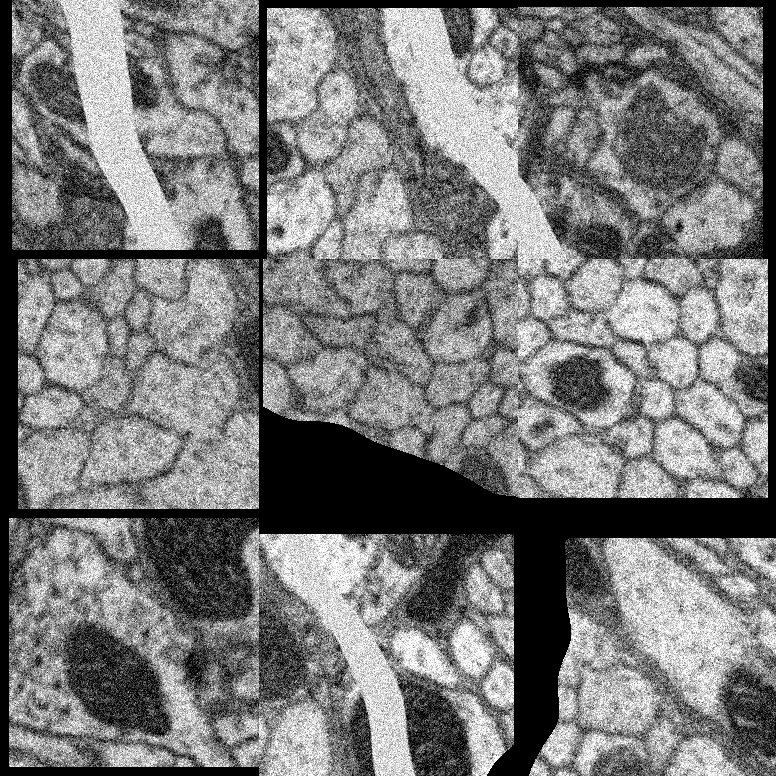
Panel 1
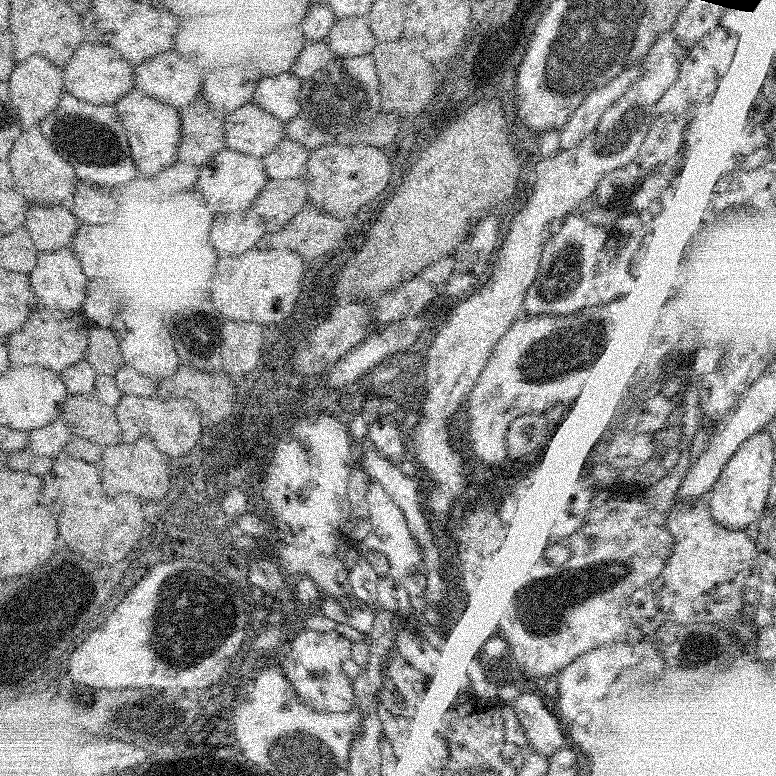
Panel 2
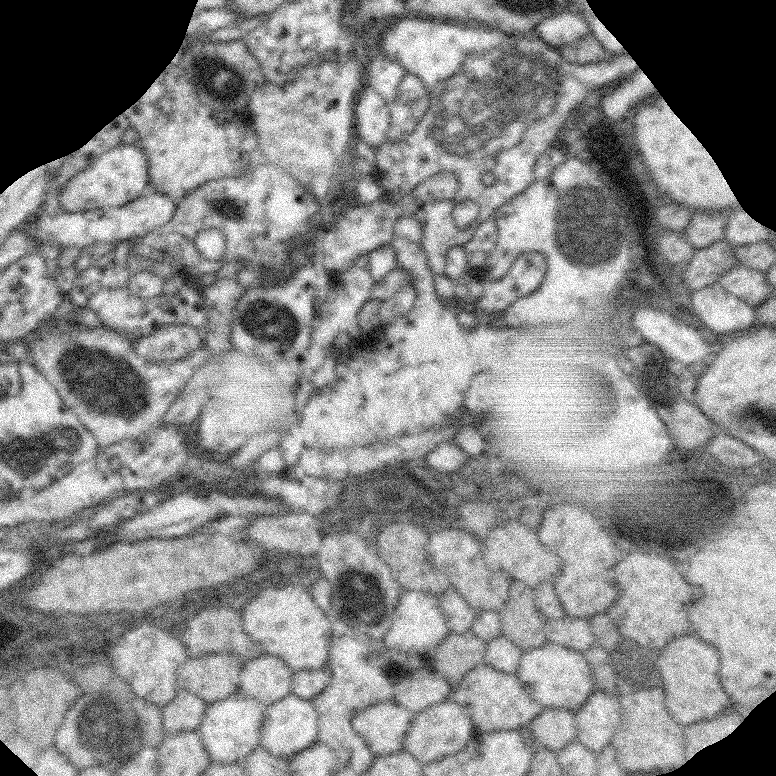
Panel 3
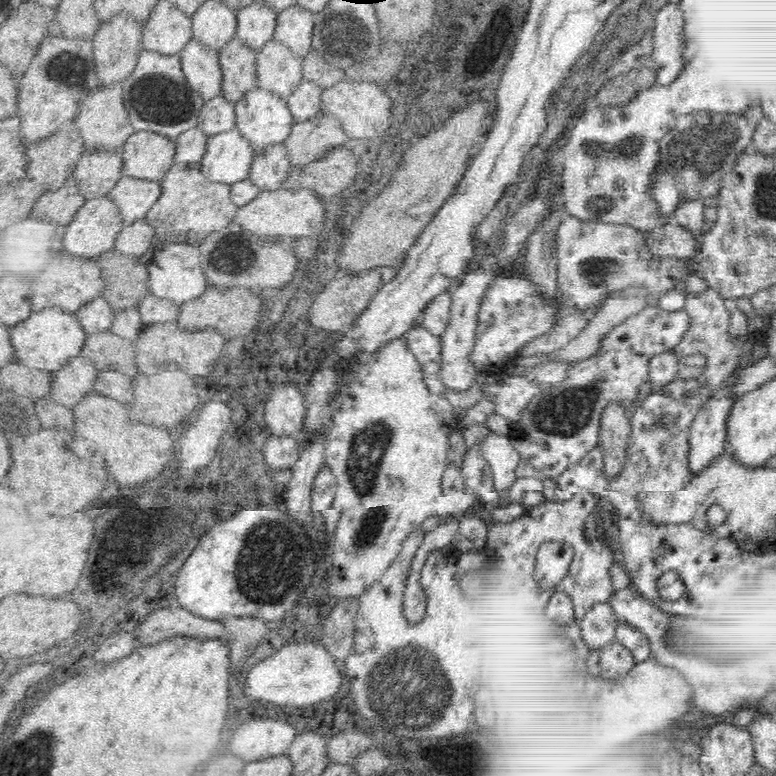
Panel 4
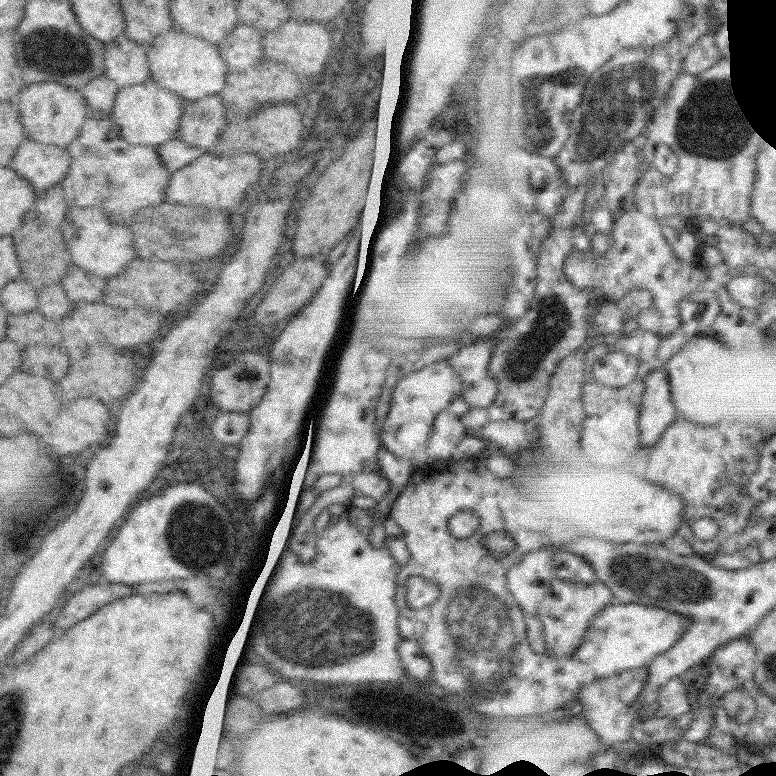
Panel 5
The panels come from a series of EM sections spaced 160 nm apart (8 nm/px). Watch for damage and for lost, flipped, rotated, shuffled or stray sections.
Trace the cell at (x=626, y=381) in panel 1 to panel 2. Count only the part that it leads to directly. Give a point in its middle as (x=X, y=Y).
(x=151, y=122)

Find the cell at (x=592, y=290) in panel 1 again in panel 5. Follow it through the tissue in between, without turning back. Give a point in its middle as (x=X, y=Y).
(x=202, y=11)

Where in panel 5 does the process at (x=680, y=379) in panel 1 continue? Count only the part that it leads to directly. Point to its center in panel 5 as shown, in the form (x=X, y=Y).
(x=147, y=112)

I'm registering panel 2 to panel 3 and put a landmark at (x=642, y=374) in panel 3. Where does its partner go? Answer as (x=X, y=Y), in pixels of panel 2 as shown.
(x=137, y=699)

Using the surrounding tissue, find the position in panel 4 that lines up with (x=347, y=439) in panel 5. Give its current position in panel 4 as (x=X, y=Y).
(x=416, y=475)

